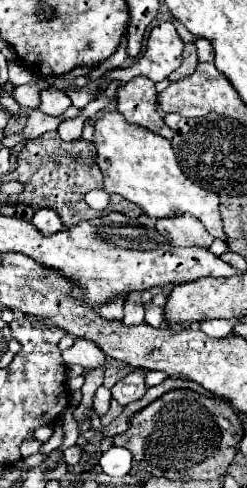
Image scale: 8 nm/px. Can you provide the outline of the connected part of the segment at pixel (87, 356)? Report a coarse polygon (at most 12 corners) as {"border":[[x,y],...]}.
{"border":[[75,338],[65,362],[83,368],[103,364],[105,354],[91,340]]}

